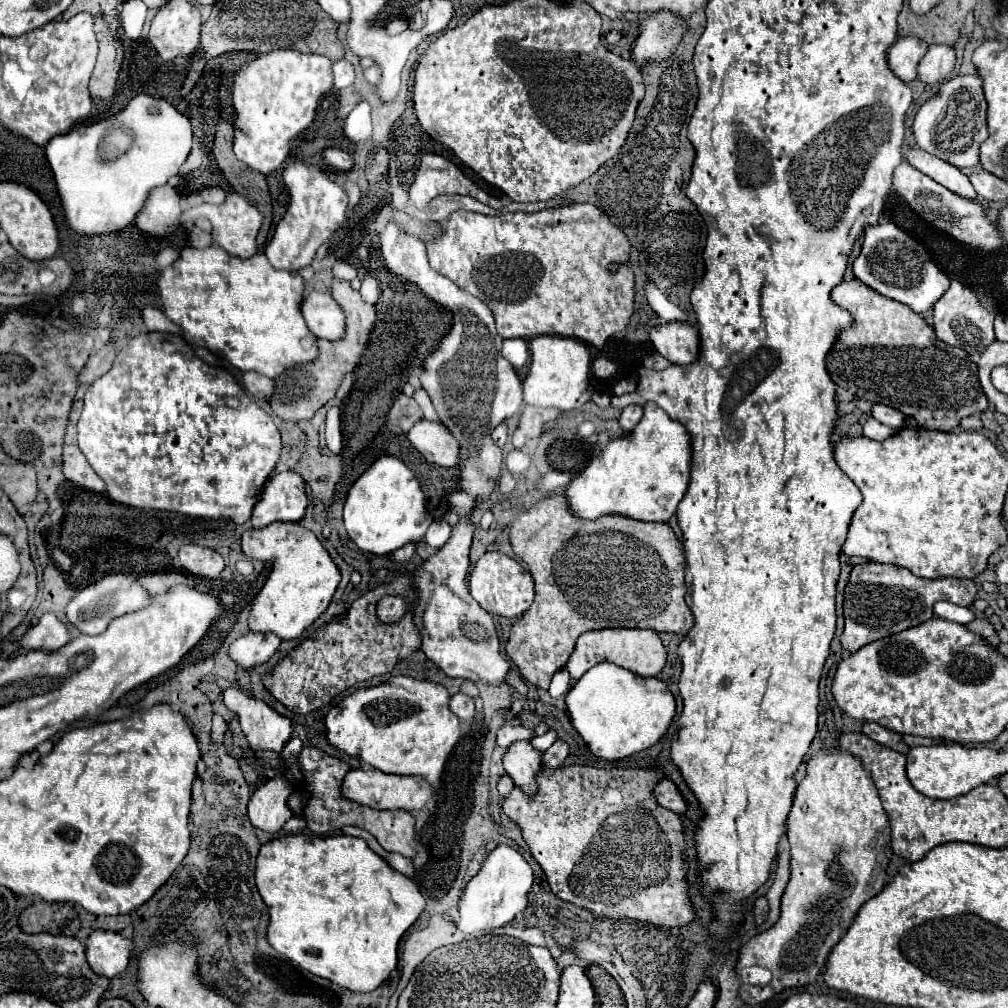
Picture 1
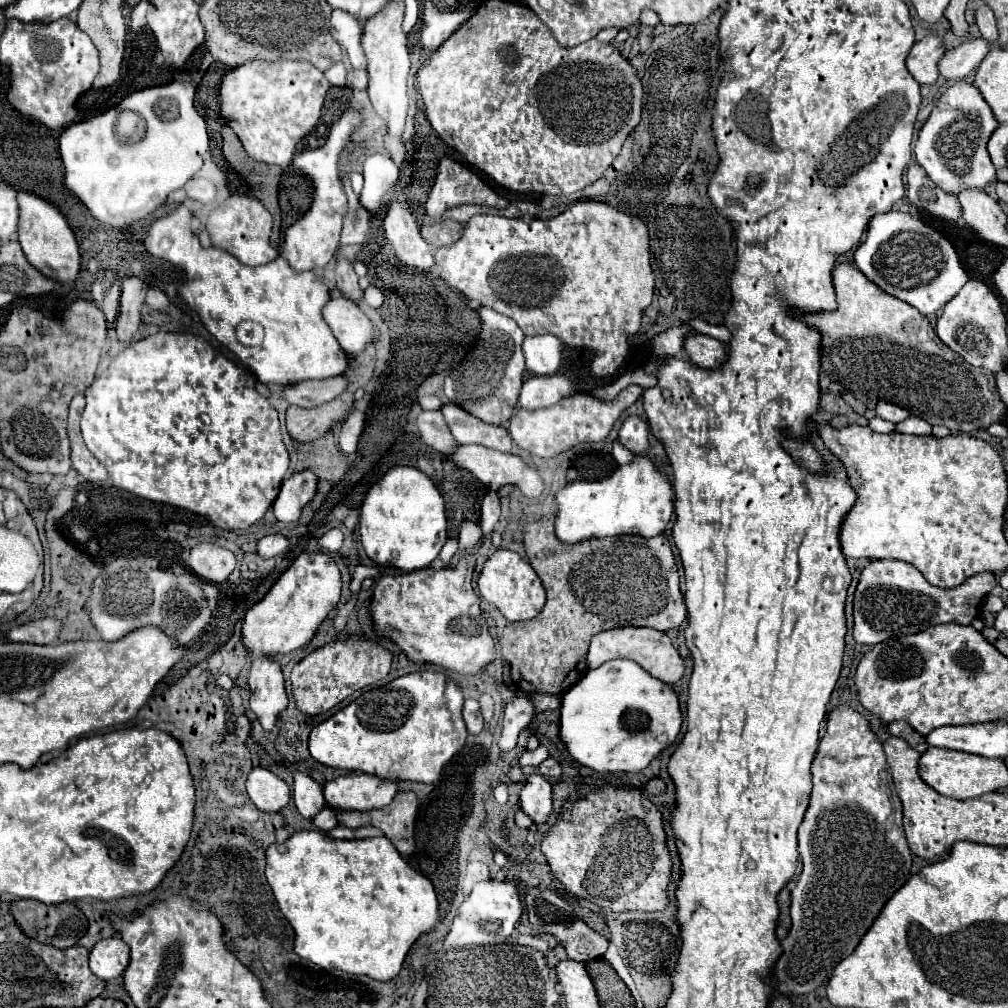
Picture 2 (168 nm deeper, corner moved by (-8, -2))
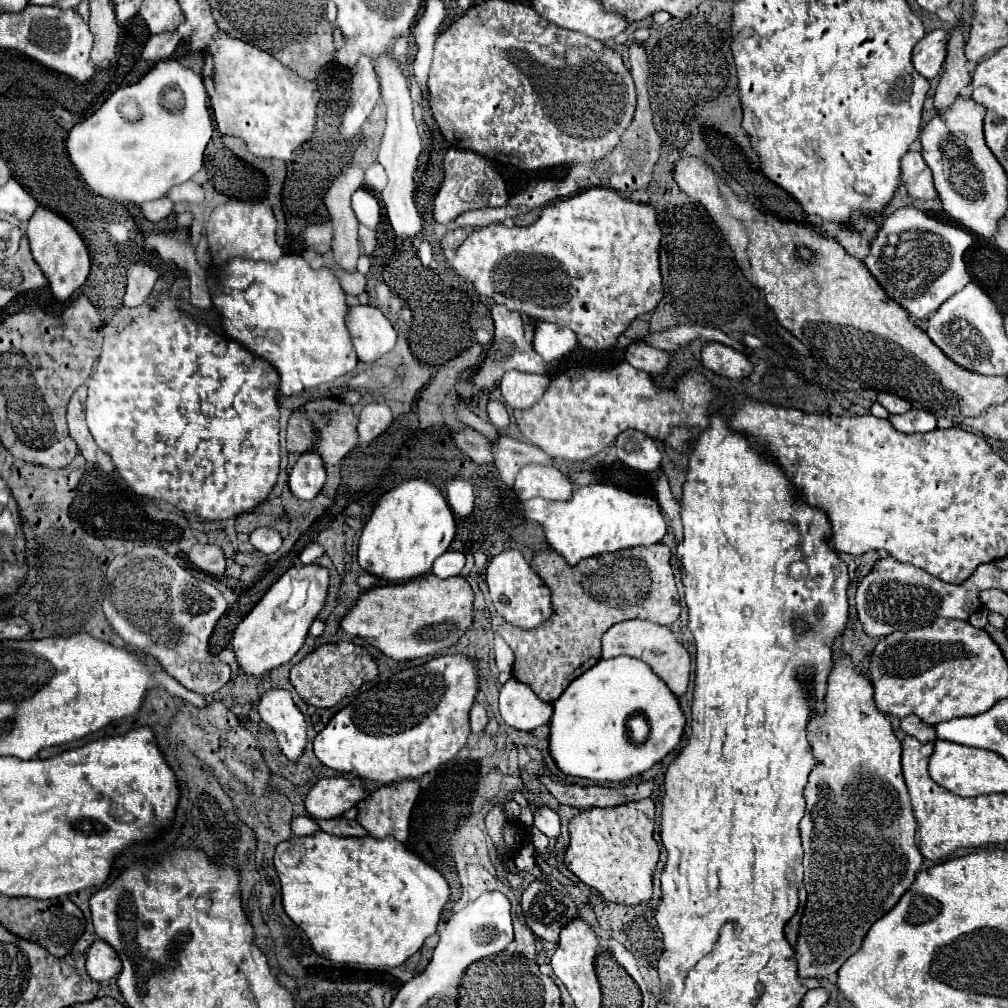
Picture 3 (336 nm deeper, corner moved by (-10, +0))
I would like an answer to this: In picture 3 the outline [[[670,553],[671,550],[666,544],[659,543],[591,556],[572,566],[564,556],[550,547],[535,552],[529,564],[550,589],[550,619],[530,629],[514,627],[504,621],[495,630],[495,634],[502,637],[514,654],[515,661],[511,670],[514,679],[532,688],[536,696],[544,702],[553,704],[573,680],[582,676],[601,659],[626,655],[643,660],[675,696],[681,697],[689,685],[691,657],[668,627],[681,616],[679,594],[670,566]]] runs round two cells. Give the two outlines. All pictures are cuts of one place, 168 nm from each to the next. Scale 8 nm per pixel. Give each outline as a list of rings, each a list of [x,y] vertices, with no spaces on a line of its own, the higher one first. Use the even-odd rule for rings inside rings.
[[[659,543],[591,556],[572,566],[564,556],[550,547],[535,552],[529,564],[550,589],[552,609],[550,619],[530,629],[514,627],[504,621],[495,630],[495,634],[502,637],[514,654],[515,661],[511,670],[514,679],[532,688],[536,696],[544,702],[553,704],[555,700],[559,700],[573,680],[601,660],[602,635],[617,622],[639,618],[662,626],[671,626],[678,621],[681,616],[681,605],[674,572],[670,566],[670,553],[671,550],[666,544]]]
[[[639,618],[617,622],[602,635],[601,659],[620,655],[643,660],[651,668],[651,672],[659,676],[675,696],[681,697],[686,692],[691,674],[691,657],[688,650],[674,638],[670,627]]]

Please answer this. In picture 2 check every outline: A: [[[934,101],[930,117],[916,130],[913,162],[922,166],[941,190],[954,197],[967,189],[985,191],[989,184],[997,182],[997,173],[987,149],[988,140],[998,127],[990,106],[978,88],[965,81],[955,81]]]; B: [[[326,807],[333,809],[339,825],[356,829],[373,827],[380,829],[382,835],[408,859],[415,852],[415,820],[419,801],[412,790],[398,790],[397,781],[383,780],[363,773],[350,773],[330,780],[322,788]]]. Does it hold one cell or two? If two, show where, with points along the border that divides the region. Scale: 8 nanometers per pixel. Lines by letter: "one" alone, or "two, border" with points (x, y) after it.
A: one
B: two, border (399, 790), (382, 807), (363, 811), (349, 809), (334, 810)

